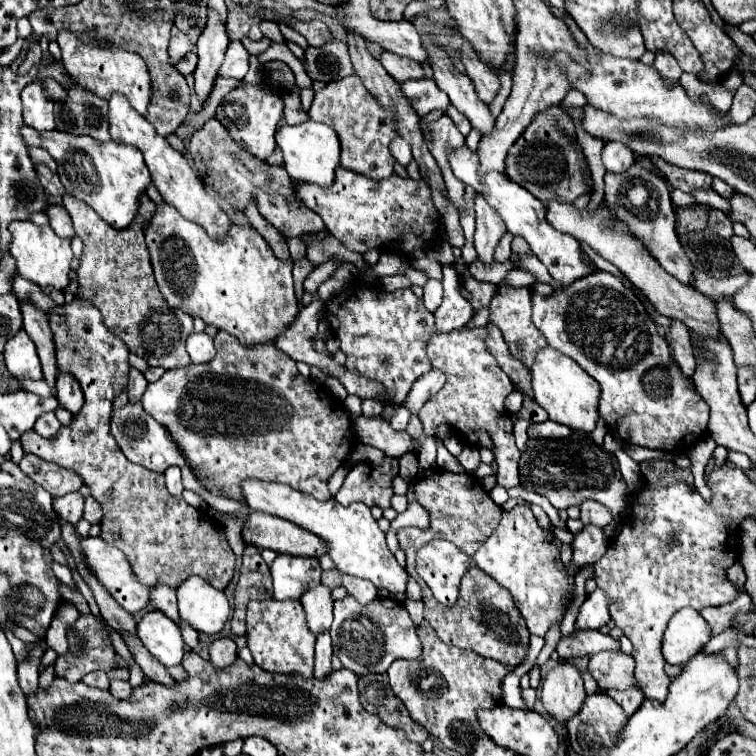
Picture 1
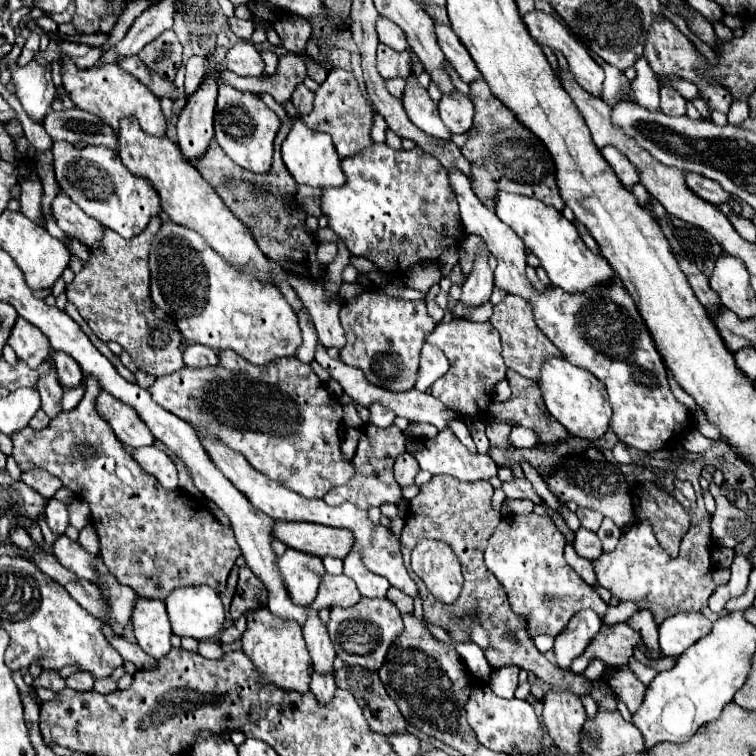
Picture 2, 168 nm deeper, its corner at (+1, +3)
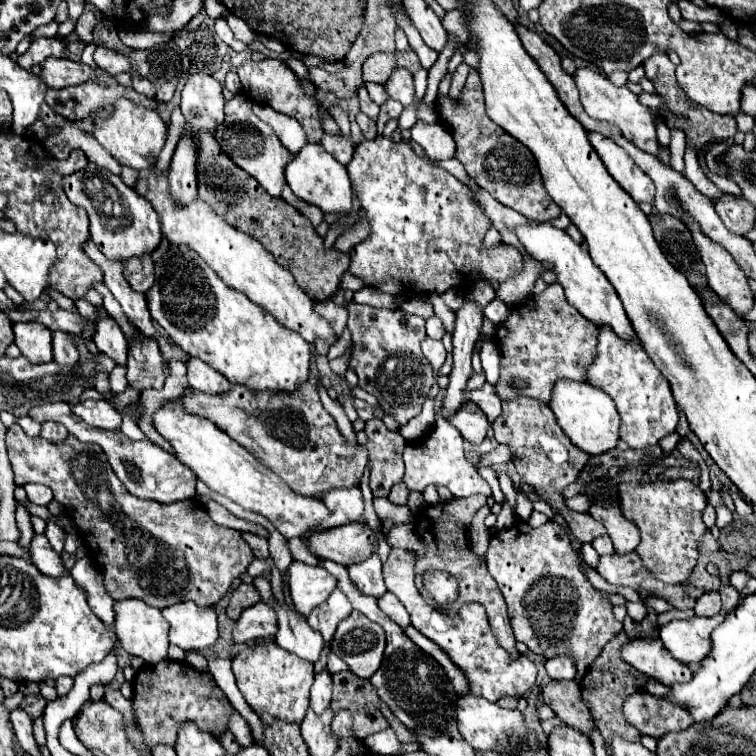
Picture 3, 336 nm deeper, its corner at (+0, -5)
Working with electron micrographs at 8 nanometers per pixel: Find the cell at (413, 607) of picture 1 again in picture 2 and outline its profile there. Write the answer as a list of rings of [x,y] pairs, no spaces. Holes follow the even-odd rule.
[[[391,588],[391,590],[387,592],[387,598],[389,598],[397,608],[399,608],[401,614],[413,612],[413,598],[407,596],[407,594],[403,594],[403,592],[399,592],[397,588]]]

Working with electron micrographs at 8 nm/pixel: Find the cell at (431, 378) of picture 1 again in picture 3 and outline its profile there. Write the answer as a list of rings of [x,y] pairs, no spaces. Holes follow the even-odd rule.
[[[426,338],[422,340],[422,352],[424,356],[430,360],[432,368],[436,372],[440,372],[444,360],[446,360],[446,350],[444,350],[444,344],[440,340],[432,340],[432,338]]]

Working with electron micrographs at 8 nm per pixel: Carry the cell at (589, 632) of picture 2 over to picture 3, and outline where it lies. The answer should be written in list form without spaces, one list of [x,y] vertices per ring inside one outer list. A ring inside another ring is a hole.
[[[558,656],[552,660],[546,660],[544,664],[546,674],[550,680],[574,680],[576,676],[576,664],[568,660],[568,656]]]

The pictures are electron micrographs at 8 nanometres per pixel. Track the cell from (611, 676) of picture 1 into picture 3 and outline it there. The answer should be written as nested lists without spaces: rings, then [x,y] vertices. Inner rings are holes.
[[[636,692],[628,696],[624,702],[624,716],[642,734],[648,734],[656,740],[668,732],[682,732],[693,724],[688,710],[664,699],[660,706],[660,698],[648,692]]]

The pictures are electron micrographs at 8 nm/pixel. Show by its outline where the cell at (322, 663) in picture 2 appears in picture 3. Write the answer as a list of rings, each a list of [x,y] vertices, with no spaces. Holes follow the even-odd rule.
[[[322,670],[320,674],[316,674],[312,690],[310,690],[310,708],[314,714],[322,714],[328,704],[330,704],[330,696],[332,696],[332,676],[328,670]]]

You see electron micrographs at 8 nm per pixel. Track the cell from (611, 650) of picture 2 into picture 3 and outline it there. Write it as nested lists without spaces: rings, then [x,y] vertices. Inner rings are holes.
[[[644,638],[628,642],[622,648],[622,658],[638,672],[656,678],[666,686],[692,680],[692,670],[686,664],[674,660],[674,656],[664,648],[660,638]]]

